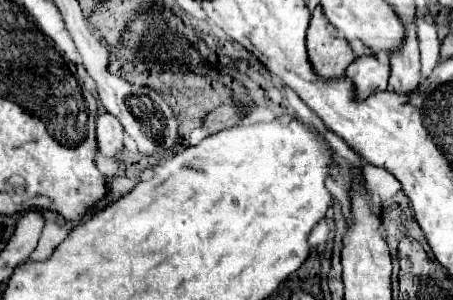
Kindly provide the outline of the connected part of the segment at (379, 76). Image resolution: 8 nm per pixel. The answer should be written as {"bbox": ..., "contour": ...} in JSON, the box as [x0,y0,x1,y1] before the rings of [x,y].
{"bbox":[346,55,390,97],"contour":[[[366,55],[358,57],[348,69],[346,77],[352,77],[354,85],[358,85],[358,93],[362,97],[368,97],[374,91],[388,89],[388,77],[390,77],[390,65],[382,63],[380,59]]]}

